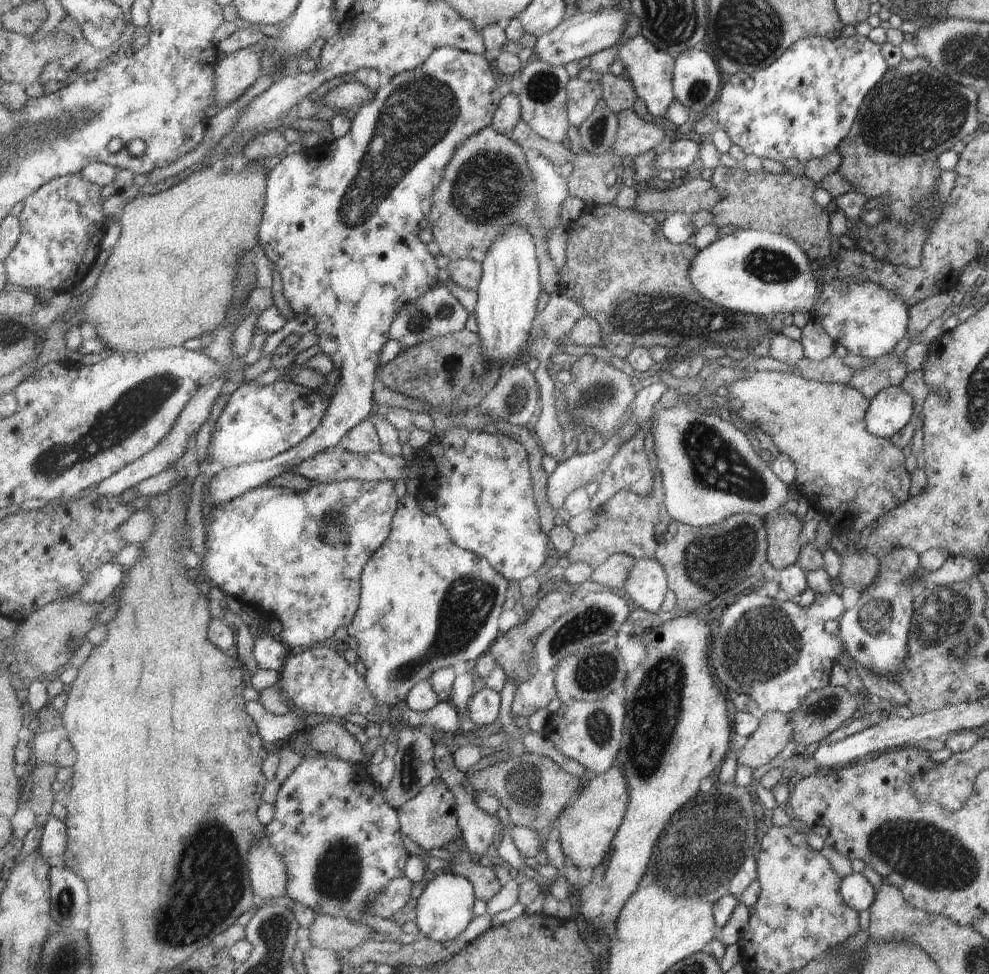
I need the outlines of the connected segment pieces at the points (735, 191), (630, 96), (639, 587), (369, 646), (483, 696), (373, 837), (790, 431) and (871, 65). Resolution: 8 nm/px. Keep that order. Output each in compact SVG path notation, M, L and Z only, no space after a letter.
M721 164L714 169L710 182L720 192L720 202L709 210L714 216L712 224L716 224L718 228L736 226L738 229L765 230L776 234L784 234L800 246L808 256L812 266L821 266L824 259L830 260L830 252L832 252L830 250L832 248L829 228L830 215L814 202L812 196L814 196L814 190L818 188L819 184L810 180L806 175L796 177L789 171L784 172L784 174L772 174L764 171L749 173L742 168L730 169Z
M608 73L602 75L603 102L614 113L621 113L628 109L633 109L636 100L640 98L634 86L632 78L622 78L620 75Z
M655 558L640 559L633 568L625 587L631 600L644 610L660 612L671 590L667 569Z
M406 494L404 499L399 503L399 512L397 513L394 525L394 531L391 540L382 546L382 549L374 556L368 564L366 571L362 574L362 598L360 598L359 615L354 618L354 623L348 626L347 632L349 637L355 637L359 642L359 657L367 669L367 682L370 689L377 695L380 705L387 704L387 709L397 705L403 699L406 699L416 684L431 680L431 677L441 669L454 667L458 662L478 661L484 654L491 651L491 647L499 640L500 634L500 616L504 612L504 604L508 598L508 580L500 572L497 572L488 560L477 556L474 552L461 548L452 539L448 528L443 521L437 516L436 512L426 514L422 510L420 494Z
M484 688L470 702L468 713L468 719L472 722L470 725L479 728L479 725L494 724L500 718L500 710L502 710L502 694L492 688Z
M307 753L302 765L282 786L275 804L277 806L276 819L267 826L267 836L276 848L276 851L286 862L289 873L289 890L287 894L293 900L298 900L306 907L311 907L317 914L325 913L326 915L354 920L365 919L370 915L367 905L371 896L386 889L392 883L392 880L405 876L406 866L408 866L408 860L410 860L411 855L408 852L408 848L406 848L406 844L404 844L404 838L402 838L403 828L399 820L399 810L391 806L386 798L386 790L379 788L376 780L372 779L367 765L353 764L335 757L327 758Z
M752 368L748 378L734 382L727 385L726 388L730 391L730 398L727 398L729 403L732 404L732 410L726 411L730 418L755 421L757 430L761 430L772 437L772 441L778 448L780 454L785 455L796 468L796 477L794 486L802 496L807 499L810 509L823 515L823 518L833 526L834 535L838 535L847 531L855 531L860 533L867 526L875 521L878 521L884 514L889 513L893 509L901 506L910 496L909 491L911 487L911 474L906 470L906 456L903 450L897 448L890 439L873 436L866 429L865 415L869 408L869 401L858 390L851 388L849 385L842 385L839 383L818 383L817 381L810 381L801 378L799 375L792 373L778 373L772 371L757 371Z
M858 34L840 37L803 38L766 68L729 75L711 113L719 128L728 134L732 145L744 150L746 155L754 154L758 158L770 158L781 163L792 159L808 162L837 150L844 137L848 136L862 100L889 69L879 44Z

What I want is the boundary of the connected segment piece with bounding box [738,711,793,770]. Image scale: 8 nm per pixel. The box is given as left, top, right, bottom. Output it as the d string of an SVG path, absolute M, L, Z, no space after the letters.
M779 711L762 714L758 729L738 754L738 764L752 770L768 764L792 740L792 732L793 727L786 714Z

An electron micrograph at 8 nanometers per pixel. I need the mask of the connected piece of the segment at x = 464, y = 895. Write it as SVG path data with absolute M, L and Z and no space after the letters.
M446 871L429 882L426 891L419 899L417 924L424 936L433 940L442 943L457 940L461 935L464 935L464 932L467 932L475 919L474 902L476 899L475 885L466 876Z

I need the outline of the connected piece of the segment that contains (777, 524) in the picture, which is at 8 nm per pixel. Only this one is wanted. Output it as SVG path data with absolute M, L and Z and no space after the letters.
M772 514L766 516L769 520L768 532L768 563L776 570L797 565L799 553L805 542L801 531L803 524L795 516Z

